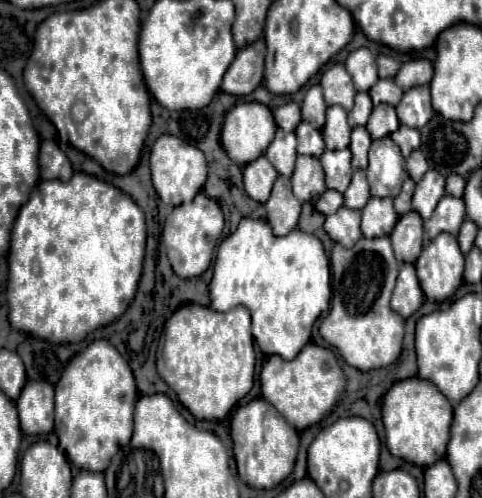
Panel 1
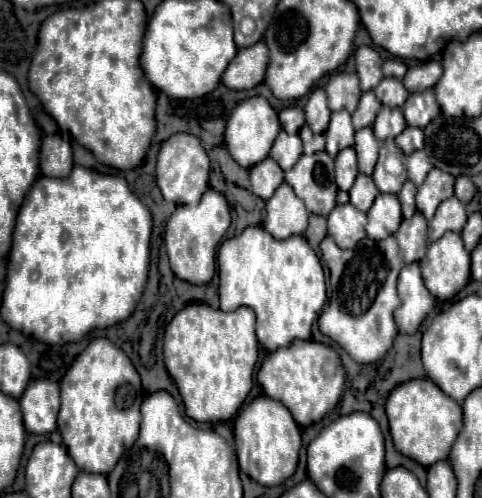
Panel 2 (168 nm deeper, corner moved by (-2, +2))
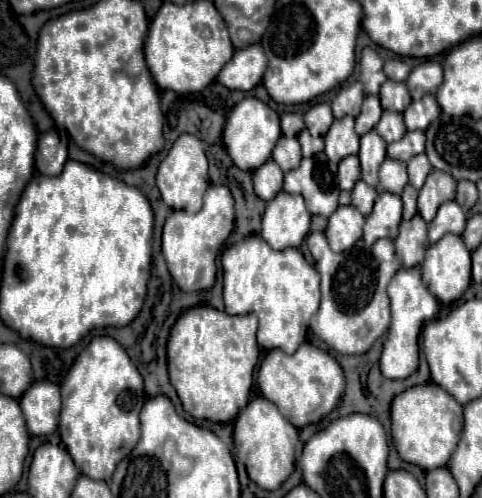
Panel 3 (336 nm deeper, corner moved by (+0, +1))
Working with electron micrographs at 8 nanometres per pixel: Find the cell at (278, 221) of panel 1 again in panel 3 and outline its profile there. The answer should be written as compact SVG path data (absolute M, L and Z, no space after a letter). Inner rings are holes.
M280 191L266 205L262 217L262 239L278 251L288 247L300 247L308 235L312 215L308 213L302 197L292 197L290 193Z

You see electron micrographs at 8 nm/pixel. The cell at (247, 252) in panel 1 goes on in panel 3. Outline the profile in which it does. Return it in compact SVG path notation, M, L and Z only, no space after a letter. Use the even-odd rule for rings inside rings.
M250 235L242 243L228 247L222 255L224 267L224 303L230 315L246 315L256 313L260 319L258 327L258 345L264 349L284 349L286 353L294 353L298 345L306 339L308 321L320 307L320 275L316 269L306 263L304 255L298 249L274 251L262 237Z

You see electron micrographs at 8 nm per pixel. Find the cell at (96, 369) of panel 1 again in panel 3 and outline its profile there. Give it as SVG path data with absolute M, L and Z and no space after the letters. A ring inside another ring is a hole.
M94 337L62 383L60 437L81 474L110 481L116 465L140 439L138 415L142 405L144 383L128 353L112 337Z

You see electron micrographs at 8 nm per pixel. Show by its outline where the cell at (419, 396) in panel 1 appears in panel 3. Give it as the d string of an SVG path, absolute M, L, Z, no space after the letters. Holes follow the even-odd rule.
M424 383L406 389L392 401L392 439L400 459L422 467L424 471L446 467L462 433L462 405L440 385Z

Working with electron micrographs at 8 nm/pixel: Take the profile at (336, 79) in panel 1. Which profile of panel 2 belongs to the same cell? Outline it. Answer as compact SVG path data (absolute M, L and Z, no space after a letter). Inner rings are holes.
M336 72L330 76L326 84L328 94L328 106L332 112L346 108L348 112L354 112L362 90L358 88L358 76L356 72Z

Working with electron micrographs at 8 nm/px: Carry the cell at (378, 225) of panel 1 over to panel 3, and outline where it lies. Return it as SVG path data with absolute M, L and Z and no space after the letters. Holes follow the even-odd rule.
M382 191L376 199L374 211L366 217L364 225L364 243L374 245L378 239L394 239L402 221L402 199L400 195Z

